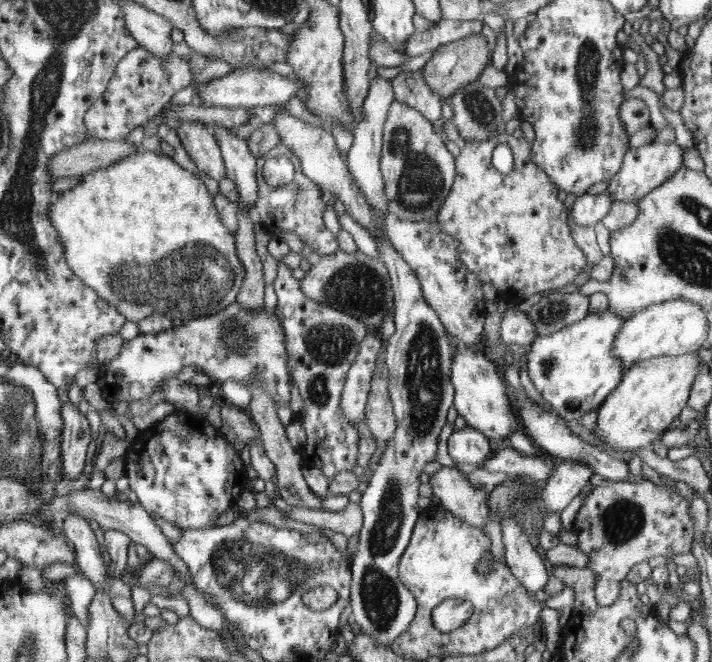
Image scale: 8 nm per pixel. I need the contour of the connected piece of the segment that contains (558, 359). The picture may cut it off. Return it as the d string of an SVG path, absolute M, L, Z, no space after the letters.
M608 308L600 314L588 313L583 320L571 326L550 335L537 336L533 340L527 355L528 375L536 391L542 396L542 400L552 407L552 412L562 418L578 420L590 412L597 412L605 399L619 386L623 378L621 363L611 354L611 351L616 334L624 322L624 319L617 318L616 314Z

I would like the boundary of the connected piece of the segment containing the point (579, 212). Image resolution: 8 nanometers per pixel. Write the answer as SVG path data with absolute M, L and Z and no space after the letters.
M608 190L597 195L587 193L575 200L572 205L572 211L568 211L568 214L572 214L572 218L574 218L574 222L578 226L593 228L608 214L610 207L612 207L612 202L614 200L608 194Z

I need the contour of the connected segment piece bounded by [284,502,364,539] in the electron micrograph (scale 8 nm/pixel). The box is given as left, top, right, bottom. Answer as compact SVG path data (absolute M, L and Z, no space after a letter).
M349 502L344 510L338 510L338 512L293 507L290 512L284 513L286 513L286 517L292 517L296 521L342 532L347 539L354 534L359 534L364 526L364 513L362 513L360 503Z

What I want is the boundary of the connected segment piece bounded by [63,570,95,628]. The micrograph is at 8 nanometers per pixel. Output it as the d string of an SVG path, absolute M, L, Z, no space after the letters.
M80 570L78 573L73 573L63 580L64 584L66 584L66 590L69 591L72 611L82 621L82 625L88 628L87 607L95 593L92 581L84 573L80 572Z

